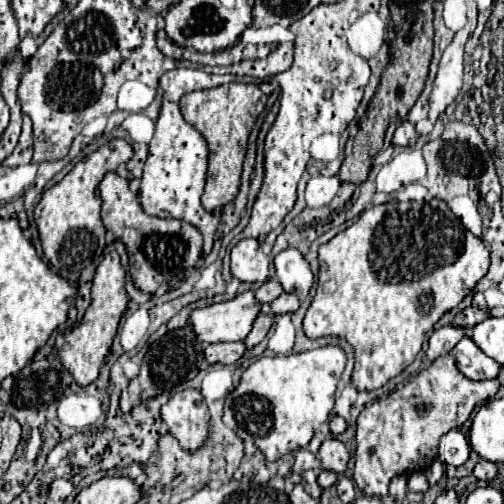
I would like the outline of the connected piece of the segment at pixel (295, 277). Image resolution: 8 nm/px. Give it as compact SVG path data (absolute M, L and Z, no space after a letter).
M290 247L280 251L274 257L274 265L276 265L276 279L282 283L284 291L296 291L300 295L300 299L304 299L314 283L314 275L310 271L310 263L306 261L306 257Z

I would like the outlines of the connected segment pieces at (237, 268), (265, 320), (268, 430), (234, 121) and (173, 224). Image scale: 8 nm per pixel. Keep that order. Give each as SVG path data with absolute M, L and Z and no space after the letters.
M252 237L238 241L230 251L232 275L242 283L264 283L268 277L268 255L260 249L260 243Z
M260 313L260 315L256 317L256 321L254 321L254 325L252 325L252 331L248 333L248 337L246 337L246 341L244 341L248 349L252 349L256 343L260 343L260 341L266 337L266 333L268 333L268 329L272 327L274 319L276 319L276 315L272 315L272 313Z
M328 345L304 353L260 357L242 371L240 383L226 395L222 421L242 439L254 443L268 461L306 447L314 429L330 419L334 391L346 365L346 353Z
M228 83L182 95L180 99L182 117L202 133L210 151L206 187L202 193L202 207L206 211L224 207L236 197L240 187L240 173L246 155L248 135L256 123L254 121L256 115L262 113L264 105L266 105L266 95L256 85L246 85L246 83Z
M108 173L100 181L98 189L102 199L104 227L126 245L134 285L142 293L154 293L162 283L168 283L170 287L180 285L202 257L200 231L180 219L160 219L146 215L138 197L128 189L128 179L122 179L116 173Z

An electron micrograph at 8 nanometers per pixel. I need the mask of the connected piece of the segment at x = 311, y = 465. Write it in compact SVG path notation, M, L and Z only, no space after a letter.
M300 449L295 455L295 463L292 468L292 473L313 470L315 473L319 474L321 472L320 467L320 461L315 454L306 449Z

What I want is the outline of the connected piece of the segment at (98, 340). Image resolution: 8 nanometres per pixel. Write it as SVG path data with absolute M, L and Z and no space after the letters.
M116 251L108 253L102 259L102 263L98 265L96 275L92 279L92 301L90 301L82 321L70 333L60 335L60 339L56 335L56 347L58 347L60 361L62 361L64 369L68 369L80 385L90 385L92 381L96 381L98 371L104 363L104 357L108 355L108 351L112 347L112 339L116 335L118 321L128 305L124 277L126 277L126 273L124 273L124 267L120 263L118 253Z

